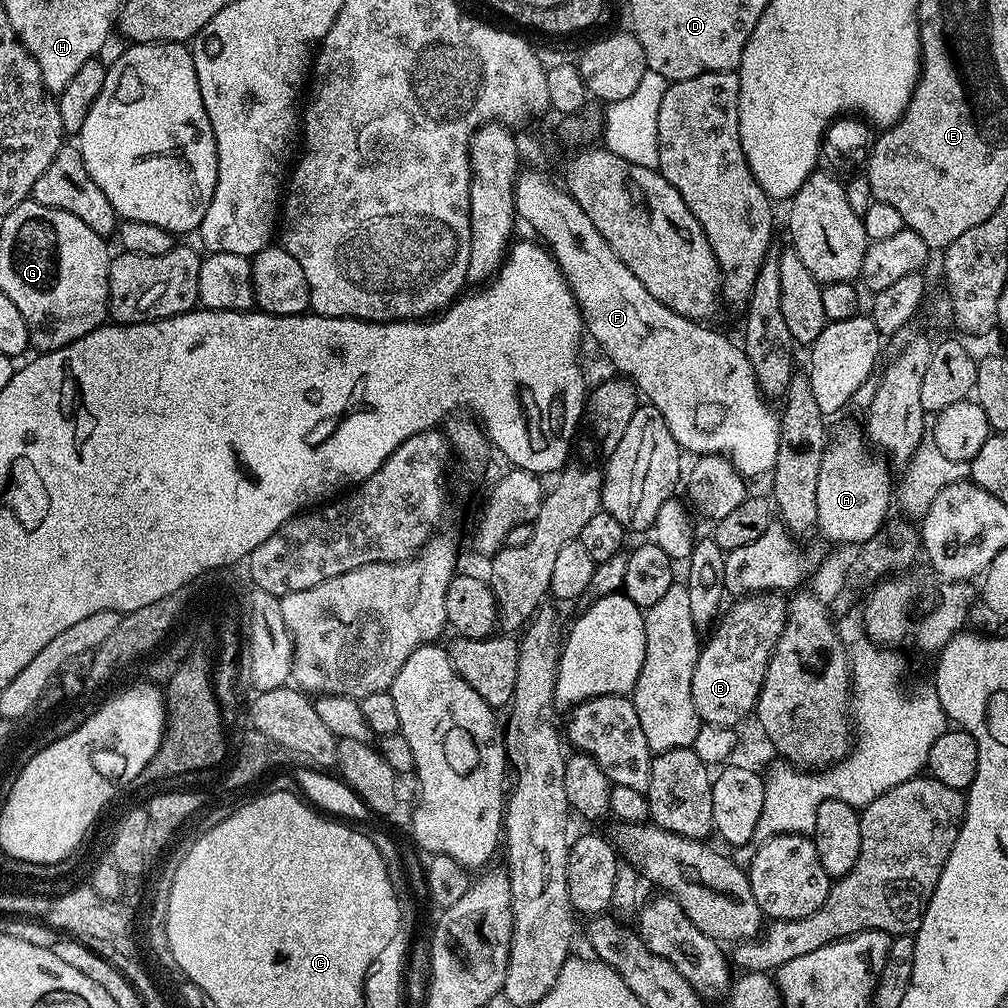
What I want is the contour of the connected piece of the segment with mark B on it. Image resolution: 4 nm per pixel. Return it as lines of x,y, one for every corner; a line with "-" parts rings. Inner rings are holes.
762,592
737,599
736,605
729,612
727,609
719,617
718,623
711,633
713,636
709,640
703,641
700,657
694,666
692,693
694,694
694,706
704,724
736,726
739,725
739,720
744,720
747,716
749,719
753,715
756,700
759,698
764,685
764,675
768,669
768,663
776,650
778,638
788,621
789,601
783,600
780,596
783,595
776,592

